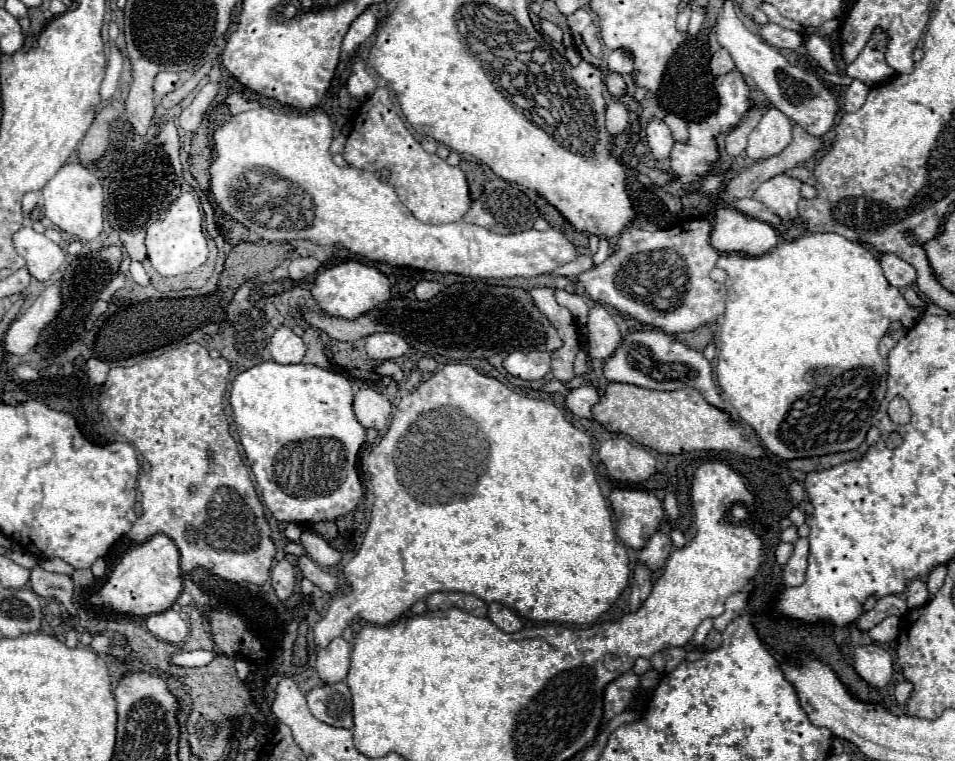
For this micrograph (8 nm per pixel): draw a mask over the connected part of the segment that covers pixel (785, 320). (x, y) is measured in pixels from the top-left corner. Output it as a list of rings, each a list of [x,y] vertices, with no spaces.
[[[811,233],[805,237],[799,237],[795,241],[783,241],[773,251],[763,253],[761,257],[749,257],[741,253],[723,253],[717,261],[717,267],[727,271],[727,307],[723,315],[721,325],[721,347],[719,347],[719,361],[717,361],[717,381],[719,388],[725,396],[725,404],[734,415],[743,423],[753,427],[761,439],[761,443],[777,457],[789,461],[799,457],[819,457],[827,453],[837,451],[851,451],[857,449],[871,427],[871,415],[877,411],[879,403],[885,397],[887,389],[887,365],[881,359],[877,345],[881,337],[887,333],[889,325],[893,321],[901,321],[903,327],[911,329],[917,323],[917,315],[921,317],[919,309],[913,309],[907,305],[903,295],[897,287],[893,287],[879,265],[879,259],[875,259],[863,245],[853,243],[837,233]]]

